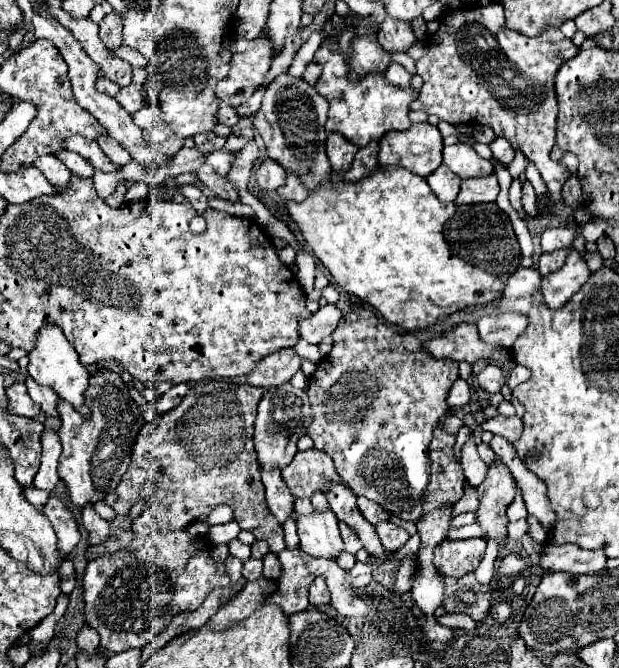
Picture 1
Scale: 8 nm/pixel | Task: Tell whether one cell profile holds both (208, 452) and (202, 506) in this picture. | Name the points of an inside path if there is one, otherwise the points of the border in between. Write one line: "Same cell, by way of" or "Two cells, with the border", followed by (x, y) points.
Same cell, by way of (200, 479)

